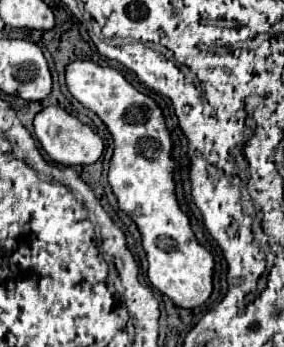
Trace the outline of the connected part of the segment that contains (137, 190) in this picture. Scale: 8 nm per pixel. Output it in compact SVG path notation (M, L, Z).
M76 59L66 65L66 87L78 103L104 121L112 135L114 153L108 169L108 183L118 207L132 217L140 231L150 283L178 307L190 309L202 305L212 291L214 259L202 245L198 245L188 217L176 205L172 181L176 163L170 159L172 141L160 107L148 95L136 91L122 73L112 67L100 67L92 61Z

